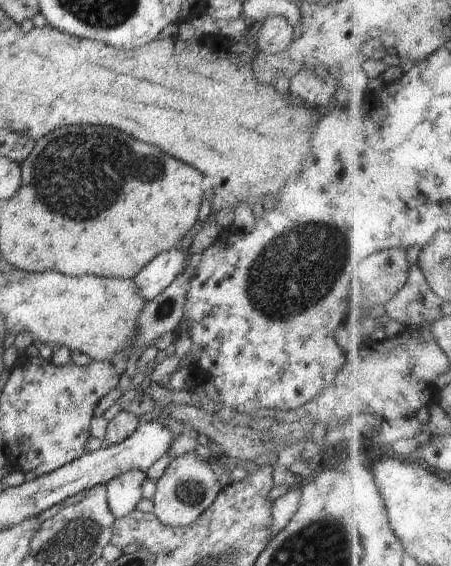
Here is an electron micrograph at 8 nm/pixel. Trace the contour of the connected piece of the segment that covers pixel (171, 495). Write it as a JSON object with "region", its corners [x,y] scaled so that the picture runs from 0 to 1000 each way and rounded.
{"region":[[[432,797],[406,802],[379,813],[361,841],[348,848],[346,867],[337,878],[337,908],[375,933],[419,929],[459,903],[490,866],[486,837],[455,813],[446,813]]]}

